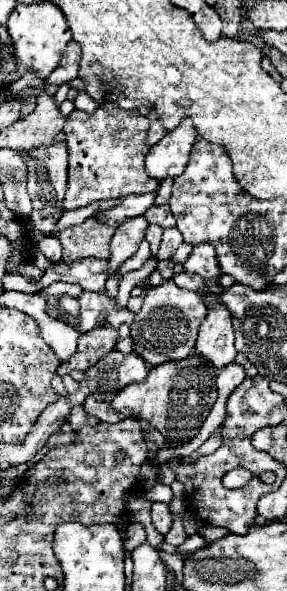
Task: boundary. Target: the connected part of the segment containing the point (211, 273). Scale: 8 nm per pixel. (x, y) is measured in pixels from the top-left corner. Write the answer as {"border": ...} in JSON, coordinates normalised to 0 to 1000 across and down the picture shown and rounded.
{"border":[[[697,411],[669,421],[669,431],[641,445],[648,462],[683,462],[697,469],[725,472],[760,472],[774,465],[760,442],[753,442],[753,425],[732,411]]]}

